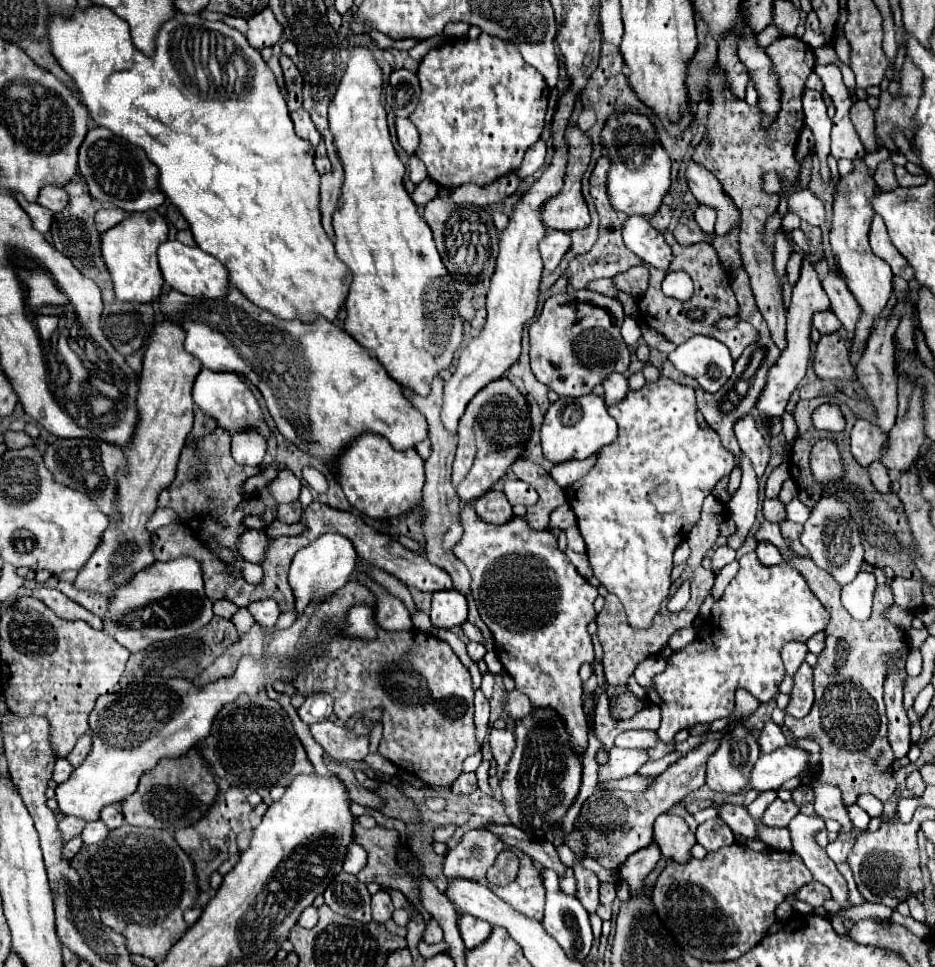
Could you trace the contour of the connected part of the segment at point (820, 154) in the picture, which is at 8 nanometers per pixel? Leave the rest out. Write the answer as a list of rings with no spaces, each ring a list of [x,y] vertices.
[[[805,90],[803,110],[805,110],[805,124],[815,134],[815,154],[820,161],[822,179],[827,182],[830,177],[827,158],[830,153],[831,120],[827,116],[827,106],[825,106],[821,94],[815,90]]]

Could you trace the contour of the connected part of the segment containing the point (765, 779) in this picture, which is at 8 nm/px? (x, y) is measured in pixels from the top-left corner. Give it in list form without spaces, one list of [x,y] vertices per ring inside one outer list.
[[[783,746],[771,754],[761,754],[749,780],[749,788],[777,790],[789,778],[799,776],[809,764],[809,752],[793,746]]]

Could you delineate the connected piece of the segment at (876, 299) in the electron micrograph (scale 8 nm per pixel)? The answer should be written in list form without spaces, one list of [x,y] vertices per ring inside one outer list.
[[[855,160],[853,162],[853,170],[847,176],[841,176],[837,192],[833,194],[833,226],[831,226],[831,248],[837,260],[837,266],[849,286],[849,290],[853,292],[853,296],[857,298],[863,314],[859,318],[857,330],[855,330],[855,340],[851,342],[851,352],[863,352],[865,342],[871,334],[871,326],[875,324],[875,320],[879,318],[879,314],[883,312],[883,308],[889,302],[891,296],[891,278],[893,272],[887,266],[885,260],[881,260],[879,256],[875,256],[871,252],[869,246],[869,226],[873,220],[873,206],[871,206],[871,198],[875,196],[875,180],[867,168],[867,164],[863,160]]]

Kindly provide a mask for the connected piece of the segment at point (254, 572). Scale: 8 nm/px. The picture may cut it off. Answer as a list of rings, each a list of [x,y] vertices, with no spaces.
[[[237,556],[237,568],[243,570],[243,578],[247,582],[251,582],[251,584],[259,584],[263,580],[263,568],[261,566],[255,566],[255,564],[239,558],[239,556]]]

